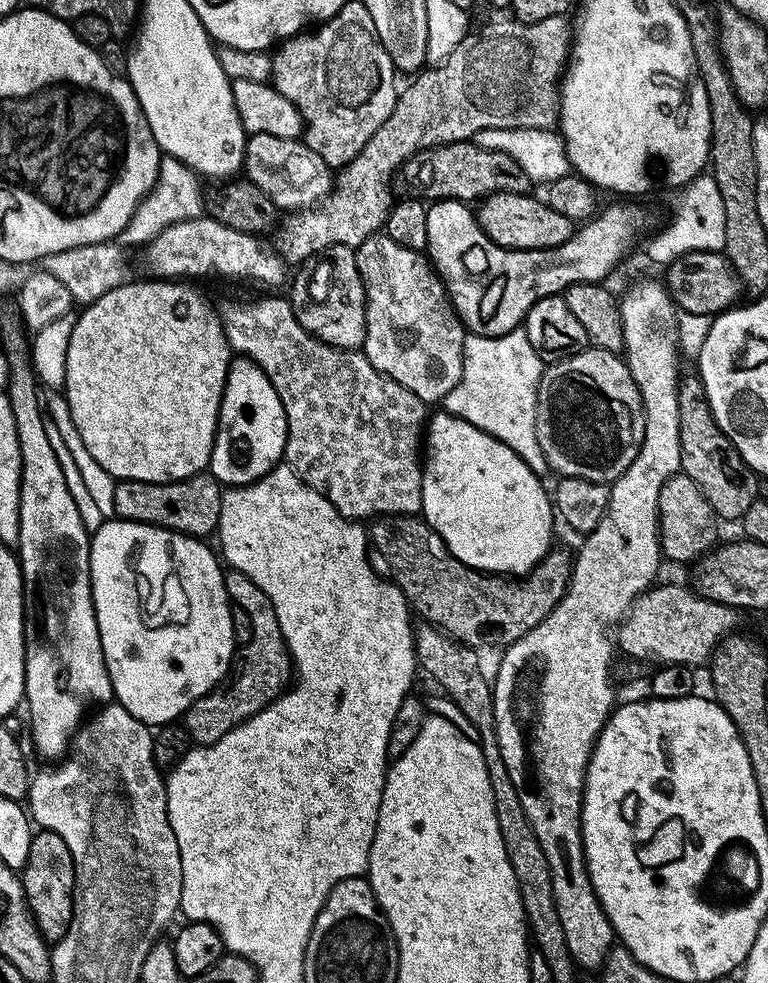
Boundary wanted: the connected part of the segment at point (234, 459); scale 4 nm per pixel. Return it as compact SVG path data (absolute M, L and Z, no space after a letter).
M236 358L229 363L228 377L216 423L210 474L224 486L252 484L284 460L288 423L282 398L266 374L252 360Z

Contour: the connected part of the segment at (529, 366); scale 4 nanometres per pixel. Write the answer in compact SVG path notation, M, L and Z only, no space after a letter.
M523 327L515 328L501 336L473 336L464 337L464 361L462 362L462 378L458 378L458 386L450 390L442 401L443 411L454 414L459 420L470 422L484 432L489 432L498 438L510 450L514 450L538 474L549 471L546 458L542 454L542 446L538 446L538 430L536 429L536 399L538 386L545 370L544 361L538 358L534 346L530 346L530 338L526 338Z

